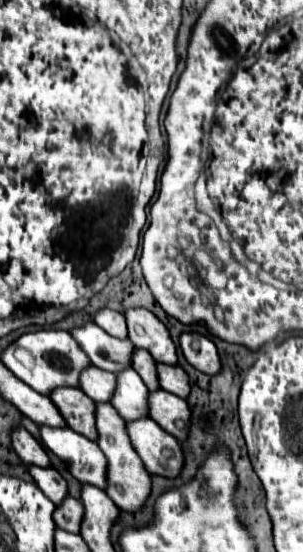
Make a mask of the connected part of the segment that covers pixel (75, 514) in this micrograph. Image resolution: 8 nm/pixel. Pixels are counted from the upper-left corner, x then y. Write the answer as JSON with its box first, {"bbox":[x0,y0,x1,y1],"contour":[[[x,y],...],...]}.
{"bbox":[53,496,83,534],"contour":[[[71,496],[65,498],[65,502],[61,506],[57,506],[53,520],[59,528],[71,532],[71,534],[79,534],[79,522],[83,520],[83,504]]]}

